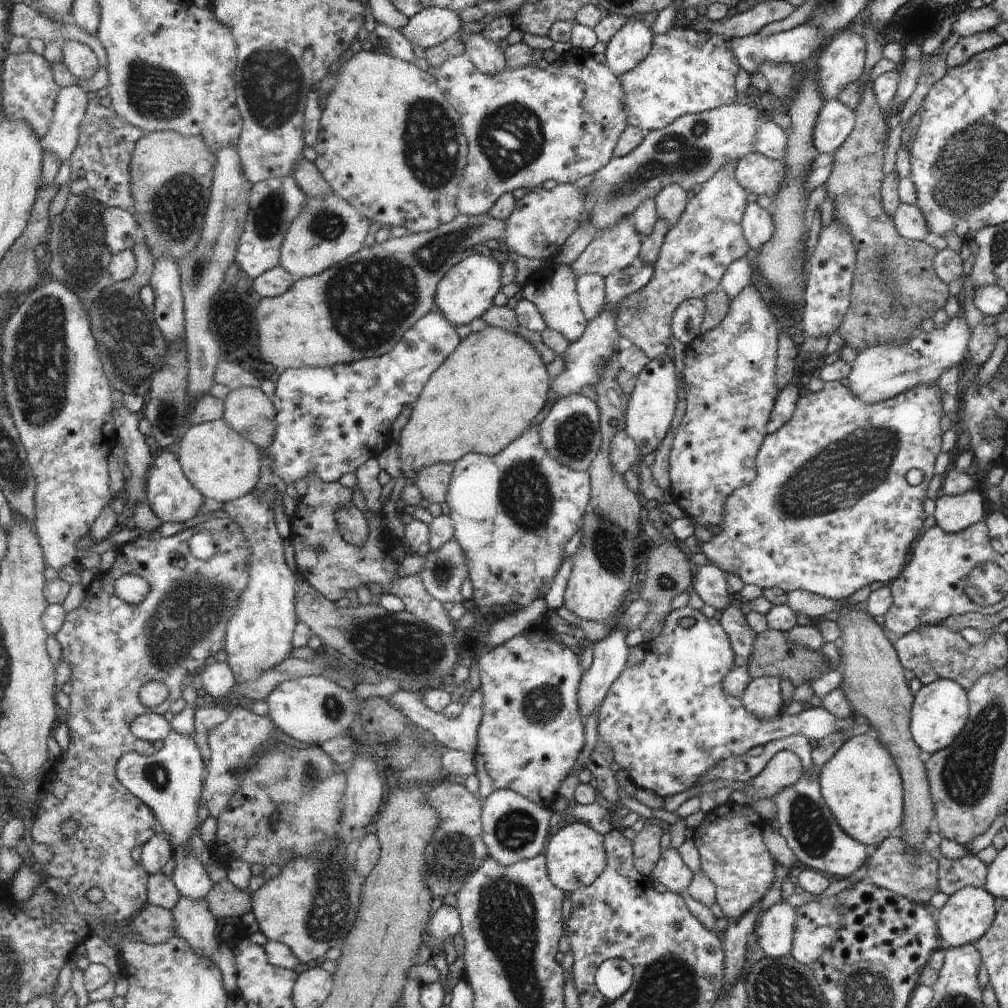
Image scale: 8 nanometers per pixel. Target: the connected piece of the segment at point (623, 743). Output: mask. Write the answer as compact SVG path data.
M692 606L672 611L666 618L664 632L657 640L645 643L644 646L645 660L640 664L626 666L600 709L600 742L606 740L614 746L616 762L623 770L630 772L630 779L637 787L656 791L664 798L690 790L697 784L696 778L715 767L714 764L717 765L720 760L742 756L754 746L765 745L778 738L802 734L808 739L819 741L838 732L848 740L856 734L866 735L869 732L868 726L858 726L855 715L836 718L824 707L806 708L796 715L779 713L770 720L756 720L744 708L740 698L728 696L724 692L724 678L730 674L736 660L730 636L714 617L706 618Z

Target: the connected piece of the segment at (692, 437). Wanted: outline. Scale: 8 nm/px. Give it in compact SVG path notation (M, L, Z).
M754 283L748 284L740 290L736 298L731 299L731 306L728 314L723 318L723 322L716 326L710 332L700 334L685 349L685 371L684 371L684 388L687 391L687 412L679 426L677 435L673 442L673 447L670 453L671 464L671 487L668 493L668 498L675 501L680 508L685 512L688 517L692 517L693 522L707 528L709 525L721 526L724 522L724 509L726 508L728 497L735 492L736 489L742 486L748 486L756 478L756 465L755 460L760 450L764 438L767 436L766 424L770 420L770 414L774 408L776 397L778 396L779 389L776 386L776 359L779 343L779 330L776 330L776 322L774 316L768 310L770 304L762 298L762 294L758 290L758 286Z

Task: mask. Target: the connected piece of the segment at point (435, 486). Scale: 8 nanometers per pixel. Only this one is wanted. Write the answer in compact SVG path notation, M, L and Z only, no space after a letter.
M440 463L424 468L415 484L422 492L423 498L430 503L438 502L444 504L451 494L451 484L455 477L455 464Z

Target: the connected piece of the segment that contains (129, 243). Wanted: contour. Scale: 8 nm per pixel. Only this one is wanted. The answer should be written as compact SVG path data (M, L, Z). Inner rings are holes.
M108 207L102 214L106 240L114 255L124 250L135 250L143 237L143 225L130 210Z

